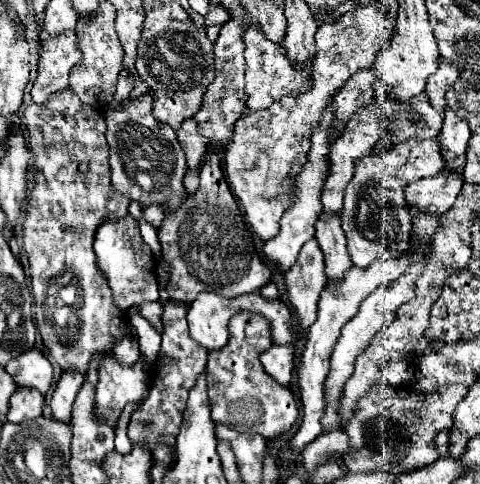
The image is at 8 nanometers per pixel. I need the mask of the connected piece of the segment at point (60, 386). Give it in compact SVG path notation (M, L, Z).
M77 369L73 371L63 371L61 379L57 381L55 393L51 397L51 409L53 409L53 417L57 417L59 421L69 423L71 417L71 409L73 409L73 401L77 397L77 391L83 385L85 375Z

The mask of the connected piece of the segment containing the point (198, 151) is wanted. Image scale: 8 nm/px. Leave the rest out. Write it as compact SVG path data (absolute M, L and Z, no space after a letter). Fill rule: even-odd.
M189 117L189 119L183 121L181 129L177 131L177 139L179 139L181 149L185 151L187 167L189 169L197 169L199 163L201 163L201 159L203 159L203 155L209 149L209 139L199 133L197 121L193 117Z

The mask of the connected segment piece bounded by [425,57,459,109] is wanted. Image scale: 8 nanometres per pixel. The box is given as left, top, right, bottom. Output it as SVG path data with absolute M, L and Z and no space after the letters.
M439 57L439 67L433 75L429 75L425 93L429 95L429 101L435 109L445 109L445 91L455 83L455 79L459 77L459 71L455 65L451 65L449 61L445 61L443 57Z

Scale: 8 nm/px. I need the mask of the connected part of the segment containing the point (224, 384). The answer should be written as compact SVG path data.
M239 311L229 319L229 341L225 347L211 351L207 361L207 381L209 381L209 399L211 399L211 417L215 423L225 427L257 433L265 439L275 439L289 431L299 417L299 409L293 393L273 381L259 361L259 355L273 347L271 325L265 317Z

